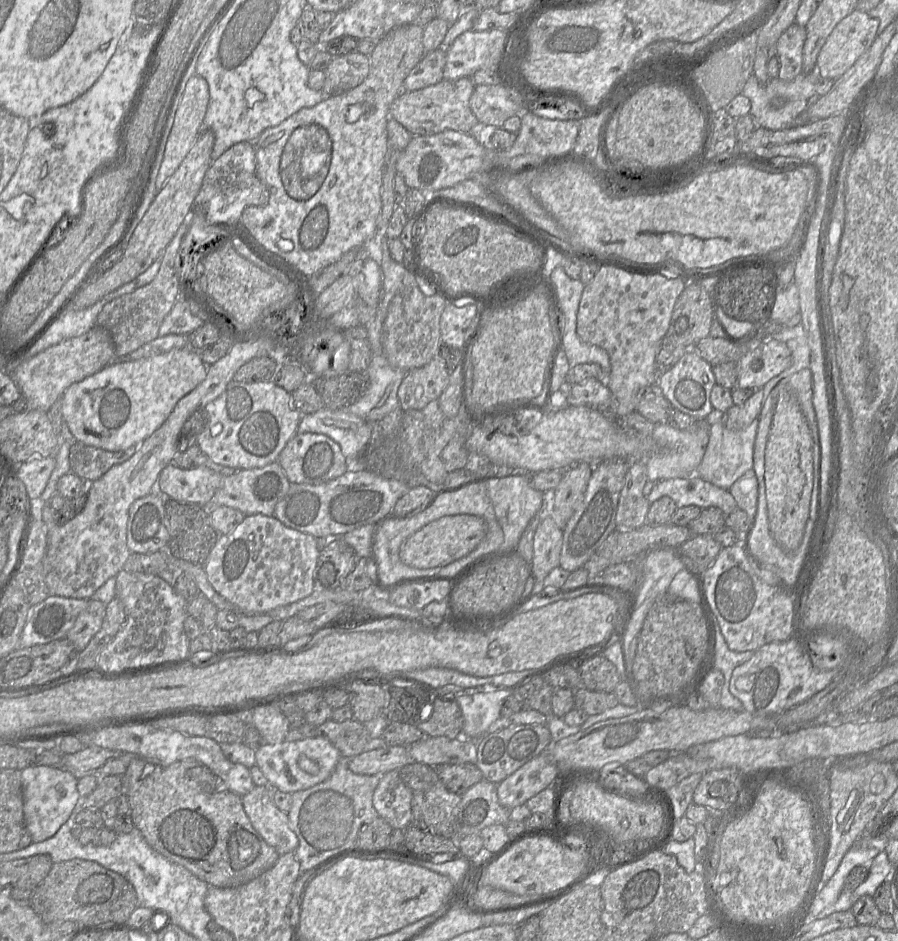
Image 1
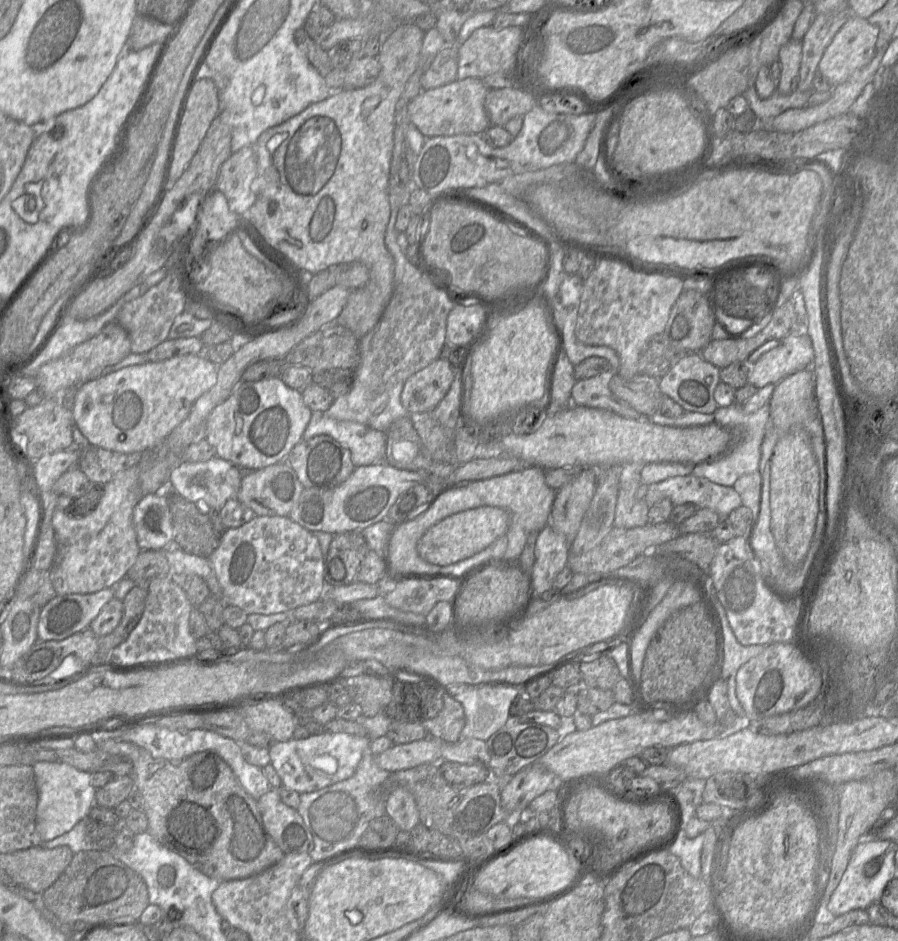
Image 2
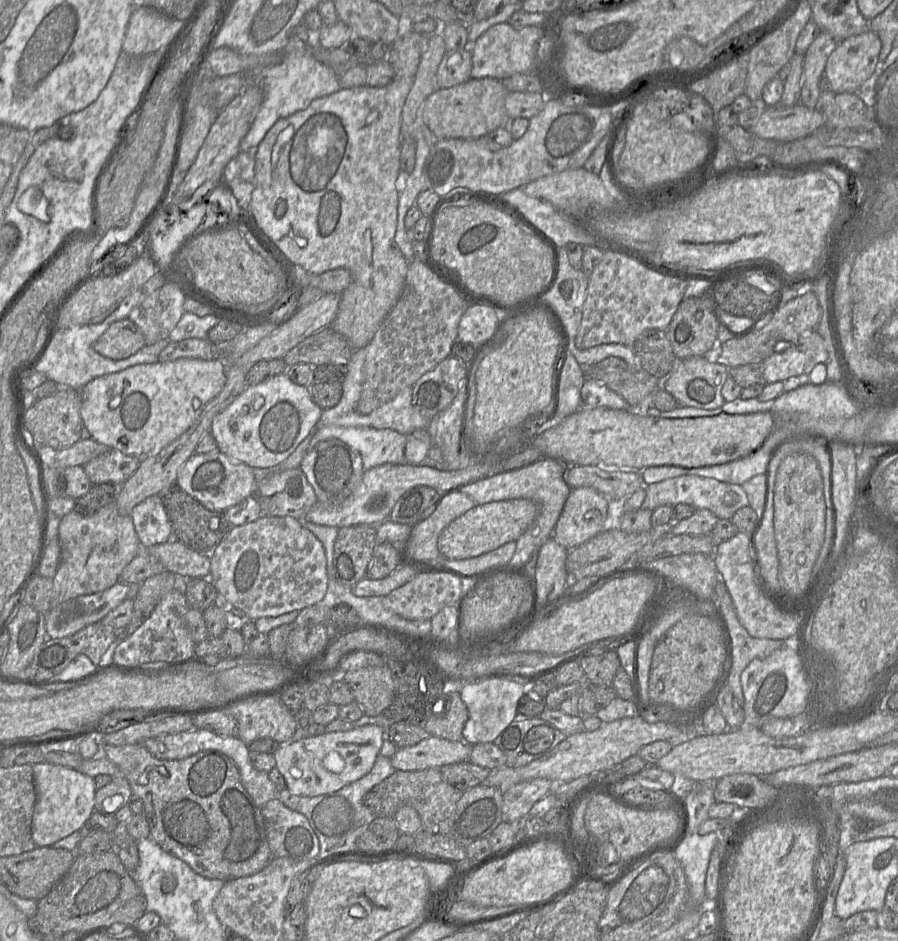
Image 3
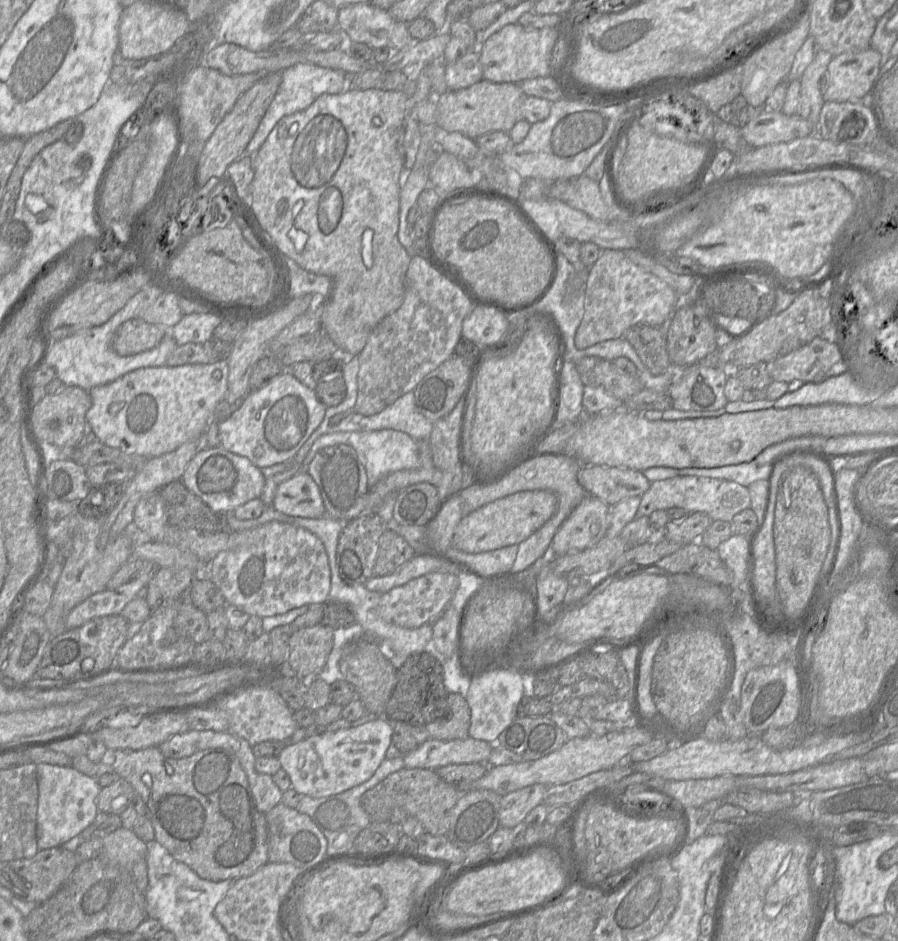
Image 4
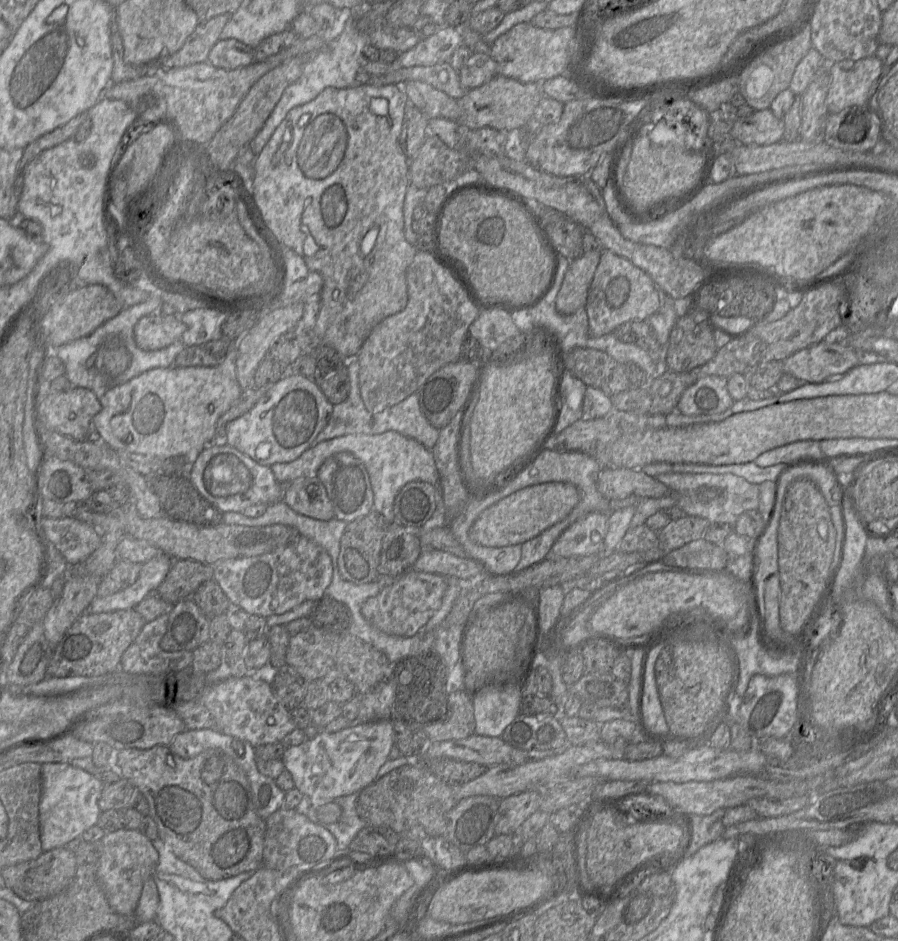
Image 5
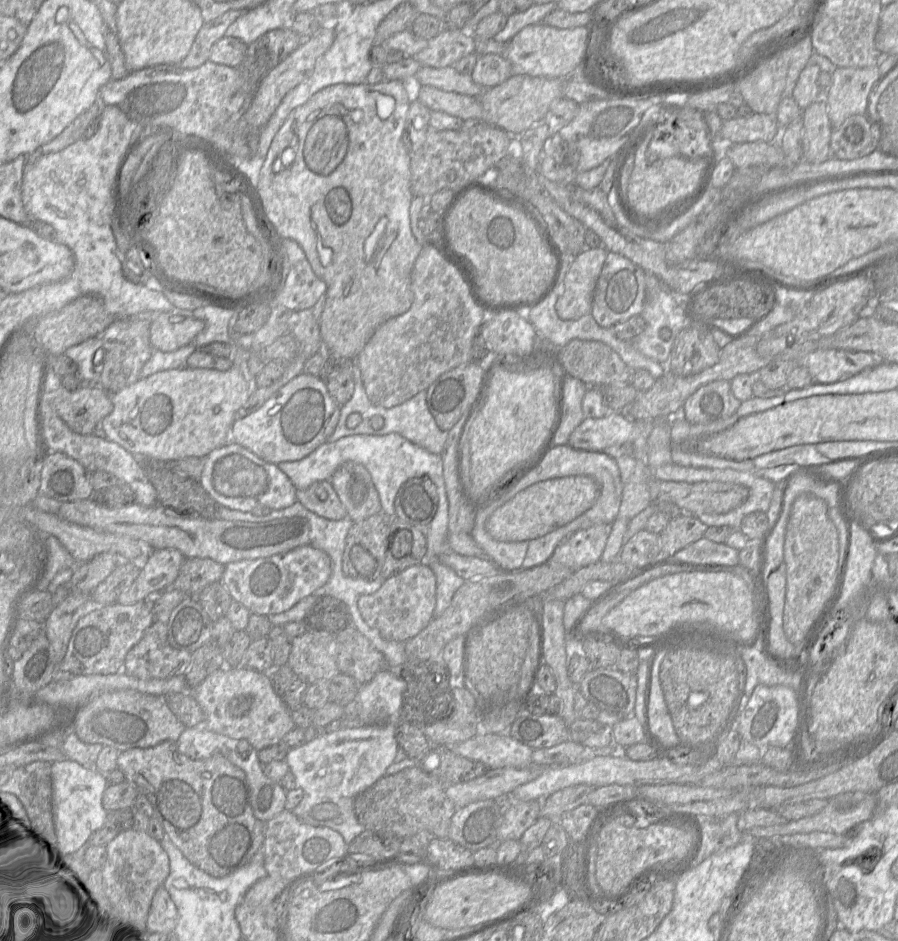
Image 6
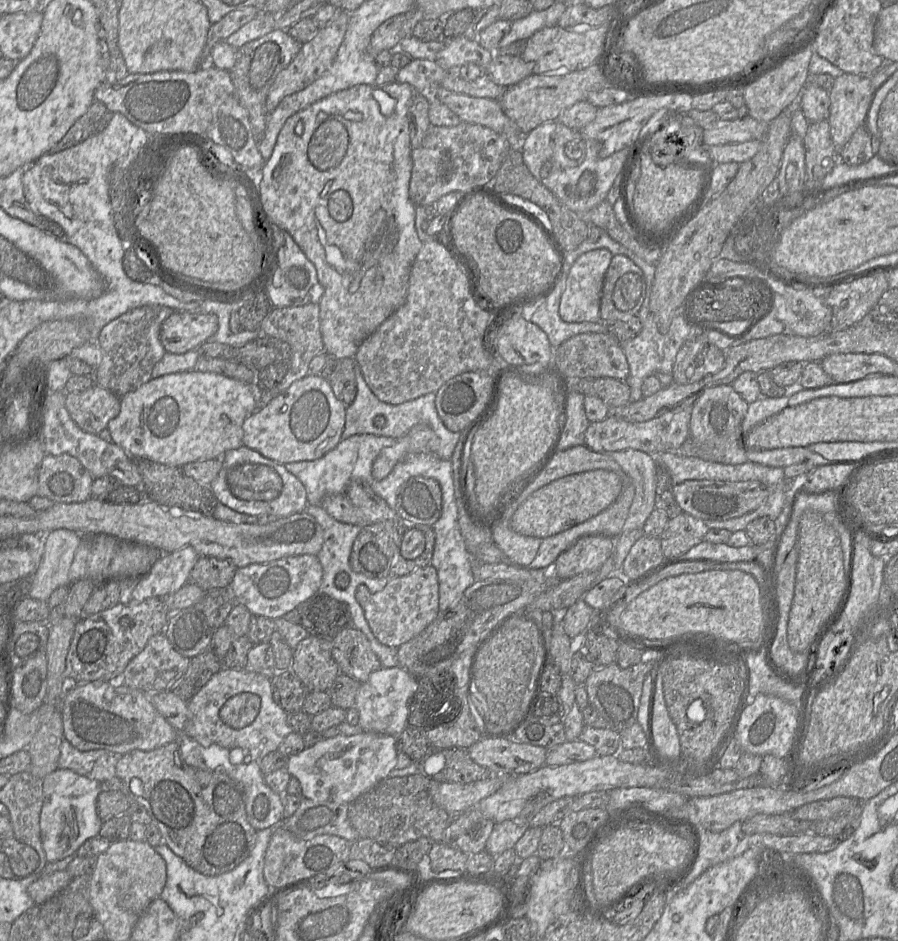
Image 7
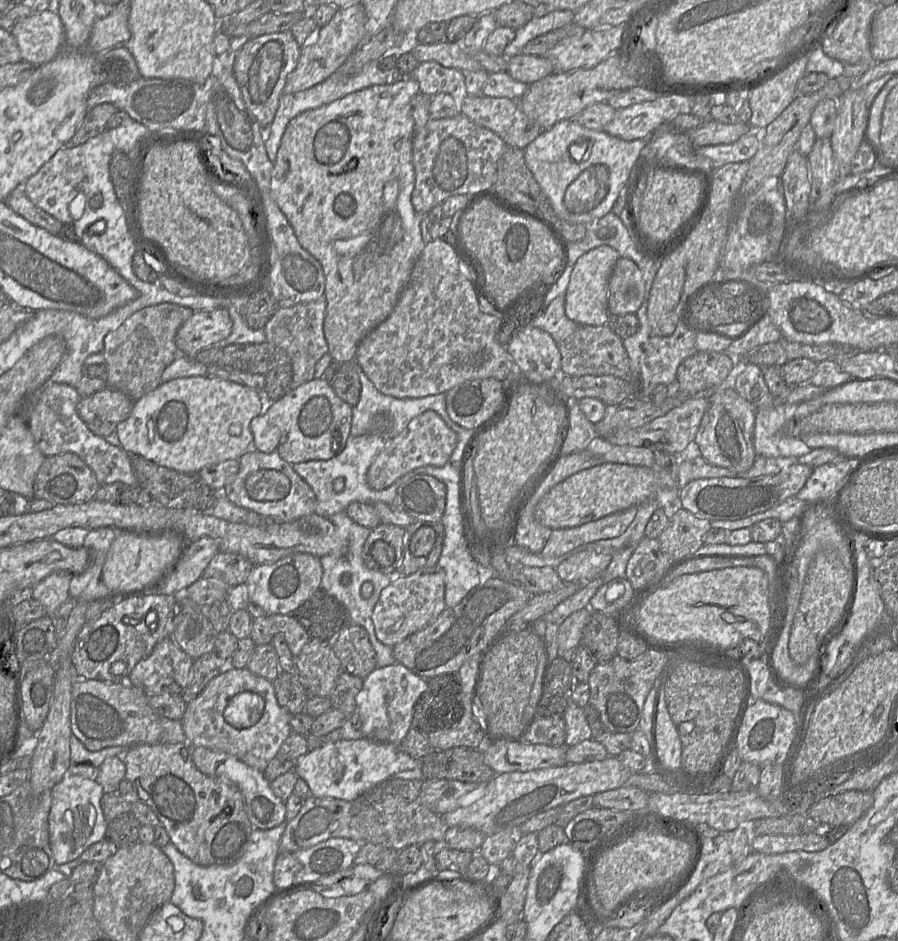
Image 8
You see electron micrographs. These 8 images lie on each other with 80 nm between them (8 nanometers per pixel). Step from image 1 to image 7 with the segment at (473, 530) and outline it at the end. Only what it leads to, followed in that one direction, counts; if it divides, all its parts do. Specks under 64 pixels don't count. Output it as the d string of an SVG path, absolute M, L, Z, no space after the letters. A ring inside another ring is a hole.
M608 470L568 475L534 491L511 512L509 525L518 534L544 539L596 516L617 499L622 489L621 478Z

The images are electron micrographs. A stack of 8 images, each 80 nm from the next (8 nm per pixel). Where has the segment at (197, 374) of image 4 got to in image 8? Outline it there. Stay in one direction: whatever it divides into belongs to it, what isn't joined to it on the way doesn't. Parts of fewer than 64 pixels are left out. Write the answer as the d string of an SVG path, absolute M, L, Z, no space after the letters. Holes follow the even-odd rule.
M209 376L163 382L134 401L129 418L116 428L122 449L185 474L198 474L205 466L239 460L253 448L250 422L262 412L258 391Z

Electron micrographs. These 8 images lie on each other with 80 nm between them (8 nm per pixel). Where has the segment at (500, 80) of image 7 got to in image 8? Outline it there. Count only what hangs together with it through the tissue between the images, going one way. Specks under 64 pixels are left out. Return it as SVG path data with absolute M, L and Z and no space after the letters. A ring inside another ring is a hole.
M518 54L508 60L506 72L514 79L531 84L554 72L552 62L544 56Z

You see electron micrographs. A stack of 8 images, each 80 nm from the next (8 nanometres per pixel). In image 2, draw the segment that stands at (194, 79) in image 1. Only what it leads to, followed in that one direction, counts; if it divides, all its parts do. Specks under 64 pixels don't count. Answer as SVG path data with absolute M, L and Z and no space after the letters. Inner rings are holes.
M209 77L195 82L175 140L170 178L175 182L189 166L212 121L220 112L219 93Z

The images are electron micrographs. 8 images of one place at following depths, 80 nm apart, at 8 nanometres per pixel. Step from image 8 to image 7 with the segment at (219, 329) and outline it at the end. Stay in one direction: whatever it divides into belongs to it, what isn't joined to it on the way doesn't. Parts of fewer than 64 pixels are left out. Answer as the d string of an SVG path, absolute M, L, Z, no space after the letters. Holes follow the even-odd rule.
M174 312L162 323L160 340L166 352L182 354L199 348L217 329L218 318L214 314Z

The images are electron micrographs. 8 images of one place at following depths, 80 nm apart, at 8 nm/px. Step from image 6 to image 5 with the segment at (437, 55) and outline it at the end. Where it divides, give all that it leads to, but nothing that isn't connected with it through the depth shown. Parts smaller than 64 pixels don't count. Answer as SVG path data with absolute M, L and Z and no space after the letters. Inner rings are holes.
M444 26L428 38L420 40L413 48L401 53L398 60L403 68L448 62L455 49L462 44L459 29Z

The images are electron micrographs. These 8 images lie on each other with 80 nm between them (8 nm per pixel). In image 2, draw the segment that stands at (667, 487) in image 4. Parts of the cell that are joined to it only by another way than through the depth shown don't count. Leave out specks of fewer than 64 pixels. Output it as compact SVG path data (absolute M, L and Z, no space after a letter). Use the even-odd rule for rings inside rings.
M692 474L649 485L644 501L650 508L665 498L674 506L694 504L698 508L711 509L721 518L727 518L733 510L742 506L742 500L733 487L719 485Z

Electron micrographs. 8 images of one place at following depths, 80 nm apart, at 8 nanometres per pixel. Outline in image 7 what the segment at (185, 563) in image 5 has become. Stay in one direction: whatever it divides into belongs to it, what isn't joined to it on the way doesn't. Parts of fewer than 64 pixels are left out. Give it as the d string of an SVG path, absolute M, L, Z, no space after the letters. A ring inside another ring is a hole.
M200 556L190 573L190 583L204 591L228 588L238 567L230 560Z

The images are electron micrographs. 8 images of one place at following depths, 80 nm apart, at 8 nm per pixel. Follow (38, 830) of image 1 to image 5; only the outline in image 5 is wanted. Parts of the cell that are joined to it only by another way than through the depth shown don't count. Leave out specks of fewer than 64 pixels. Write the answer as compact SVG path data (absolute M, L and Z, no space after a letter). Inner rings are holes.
M45 763L41 765L41 798L39 803L39 827L42 851L65 847L83 832L97 824L101 810L98 799L104 784L99 777L91 775L69 763Z

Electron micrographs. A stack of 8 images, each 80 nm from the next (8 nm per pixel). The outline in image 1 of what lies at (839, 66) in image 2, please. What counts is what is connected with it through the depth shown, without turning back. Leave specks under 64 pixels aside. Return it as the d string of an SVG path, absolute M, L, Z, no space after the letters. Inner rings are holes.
M857 9L843 18L818 54L817 74L828 79L841 77L872 45L878 25L878 19Z

